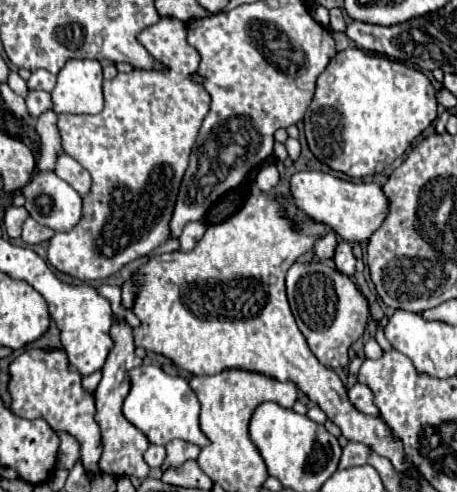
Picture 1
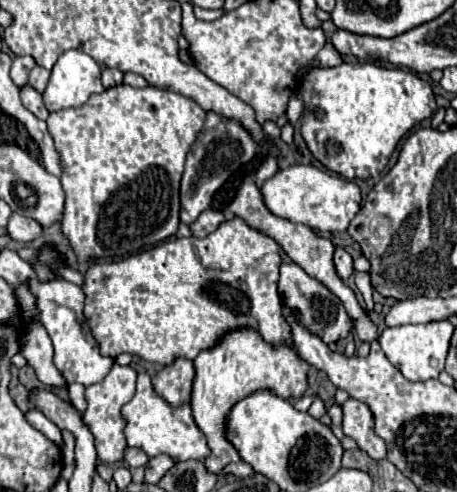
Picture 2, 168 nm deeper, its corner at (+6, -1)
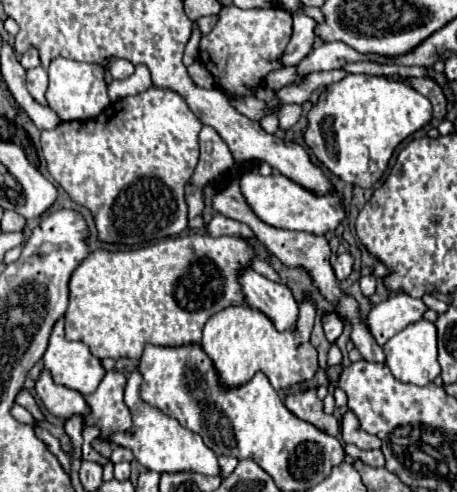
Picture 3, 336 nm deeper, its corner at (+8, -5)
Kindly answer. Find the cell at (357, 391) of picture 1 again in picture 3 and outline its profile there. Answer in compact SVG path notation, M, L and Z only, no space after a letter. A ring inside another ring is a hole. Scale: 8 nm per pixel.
M346 412L344 418L342 418L342 438L344 438L346 444L354 444L362 450L380 448L380 438L364 432L360 428L360 422L356 420L356 416L352 412Z

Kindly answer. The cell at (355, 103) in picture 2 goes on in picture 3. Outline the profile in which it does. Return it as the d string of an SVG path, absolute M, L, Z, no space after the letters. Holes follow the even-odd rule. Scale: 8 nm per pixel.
M350 74L326 86L320 94L308 114L304 140L334 176L360 188L372 188L386 172L396 146L430 120L432 106L428 98L418 94L412 86L386 76Z

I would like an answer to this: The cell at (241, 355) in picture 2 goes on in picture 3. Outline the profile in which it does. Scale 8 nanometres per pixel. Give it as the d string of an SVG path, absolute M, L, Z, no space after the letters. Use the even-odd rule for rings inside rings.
M304 294L298 302L298 320L290 330L276 330L274 322L260 310L248 304L226 306L216 312L204 326L202 348L216 364L220 372L220 382L224 386L240 386L248 382L258 370L264 372L276 390L288 388L292 384L310 380L318 368L316 348L310 344L310 334L314 328L316 304L310 294Z

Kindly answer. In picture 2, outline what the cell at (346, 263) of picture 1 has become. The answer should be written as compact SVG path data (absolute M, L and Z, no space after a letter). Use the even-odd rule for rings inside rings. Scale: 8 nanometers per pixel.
M338 246L334 252L334 266L336 266L336 272L342 280L346 280L354 272L352 270L352 256L342 246Z

